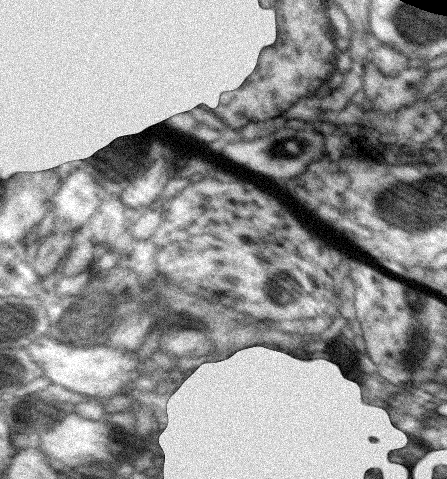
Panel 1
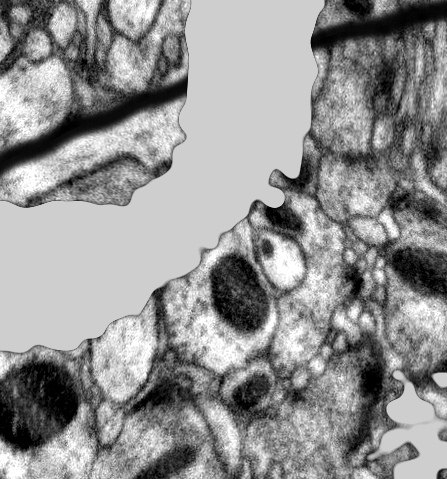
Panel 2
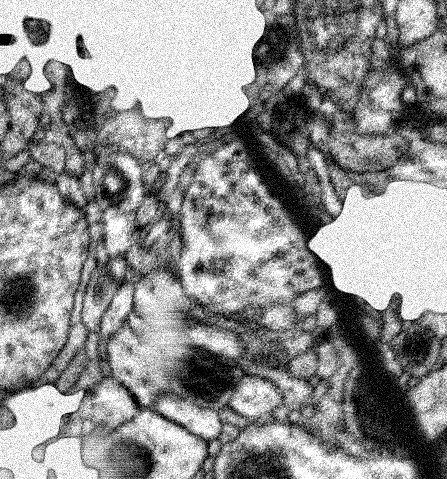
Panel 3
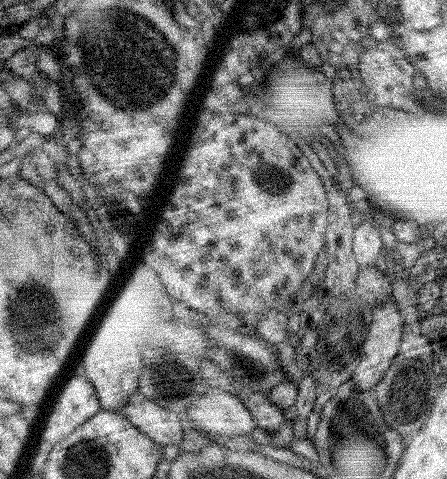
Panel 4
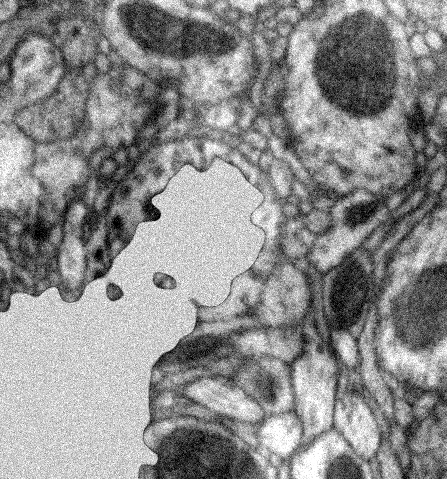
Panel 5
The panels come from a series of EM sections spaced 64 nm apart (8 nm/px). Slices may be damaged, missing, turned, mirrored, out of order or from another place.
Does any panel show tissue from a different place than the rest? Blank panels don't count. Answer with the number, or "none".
2

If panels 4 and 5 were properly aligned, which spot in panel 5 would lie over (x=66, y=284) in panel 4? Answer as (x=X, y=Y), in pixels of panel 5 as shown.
(x=409, y=272)

